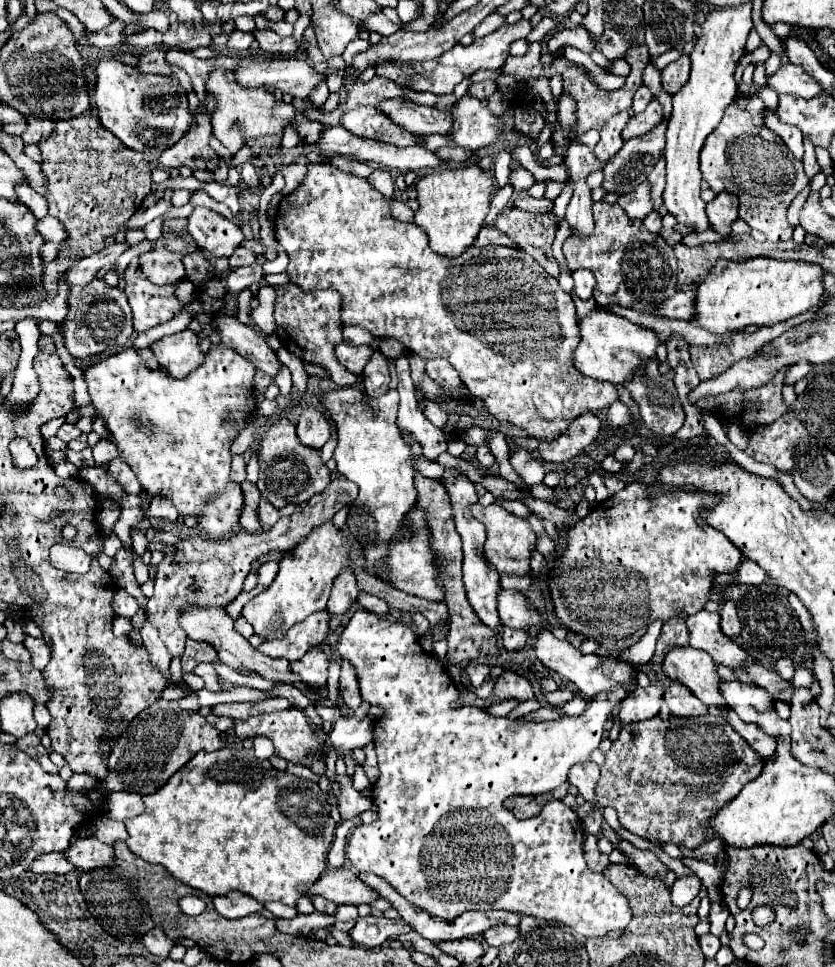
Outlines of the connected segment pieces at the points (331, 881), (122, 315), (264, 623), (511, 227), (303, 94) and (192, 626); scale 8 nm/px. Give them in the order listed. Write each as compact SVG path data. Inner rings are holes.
M339 868L339 870L327 870L325 876L319 878L319 882L315 882L307 896L313 894L321 894L323 898L339 904L369 904L373 900L379 898L379 894L375 894L373 888L369 888L367 884L363 884L359 880L359 876L351 870Z
M95 278L85 286L73 286L69 290L69 312L63 320L63 336L65 346L71 356L87 358L93 354L101 354L111 346L125 346L133 336L131 308L127 304L127 296L119 286L105 284L103 278Z
M331 522L315 528L303 542L293 548L291 558L279 560L279 572L273 584L261 592L259 596L251 598L241 616L255 628L255 634L263 638L263 642L283 638L287 630L299 622L303 622L309 614L323 610L331 592L331 584L339 570L345 566L349 554L349 540L337 530Z
M503 210L495 228L507 234L523 252L531 254L553 278L558 279L560 268L551 254L551 244L559 228L559 218L551 214L531 214L523 210Z
M299 50L292 56L265 58L245 58L235 70L235 78L241 86L267 86L279 88L293 98L307 98L309 92L325 82L327 72L315 72L311 64L299 60Z
M189 606L189 608L183 612L179 624L181 624L181 628L187 632L187 636L189 636L191 640L207 642L207 644L215 646L217 656L219 656L229 668L233 668L233 670L239 670L239 668L241 668L241 670L247 670L247 672L259 672L259 674L261 674L263 678L267 678L267 680L273 680L273 682L277 680L277 682L281 682L281 684L293 684L293 686L297 686L297 688L299 688L307 698L311 698L311 700L319 700L321 696L327 696L325 690L323 690L323 694L317 694L317 692L309 690L303 682L299 682L299 678L291 674L287 660L283 660L283 658L269 658L269 656L265 656L265 654L259 654L259 650L257 650L255 646L251 646L249 640L245 640L241 634L237 634L237 632L233 630L233 618L229 618L223 610Z

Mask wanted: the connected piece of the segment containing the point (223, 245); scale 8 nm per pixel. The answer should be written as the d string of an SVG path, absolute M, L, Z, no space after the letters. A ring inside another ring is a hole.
M197 206L187 218L187 232L195 242L215 256L231 256L233 250L243 242L243 232L231 220L215 210Z

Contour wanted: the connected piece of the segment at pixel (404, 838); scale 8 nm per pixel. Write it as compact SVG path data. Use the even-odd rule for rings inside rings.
M357 610L353 614L353 618L349 620L349 624L345 626L345 630L339 634L337 644L335 644L335 654L341 660L347 660L353 664L357 678L359 678L359 690L361 690L361 698L365 702L369 702L371 706L377 706L383 710L383 714L375 720L373 726L373 744L377 750L377 760L379 760L379 770L381 776L379 780L373 784L371 794L373 794L373 804L377 806L377 814L379 818L373 824L367 826L359 826L353 830L353 834L347 840L347 858L349 862L359 870L367 870L373 872L381 878L385 878L407 902L411 902L413 906L439 916L439 918L455 918L463 912L469 910L511 910L511 912L523 912L527 916L535 916L535 918L543 918L543 920L555 920L561 922L565 926L571 926L577 934L589 938L589 936L605 936L609 930L621 930L629 924L631 920L631 908L627 904L627 898L623 894L617 892L617 888L603 876L597 874L593 870L587 868L585 858L583 858L583 824L579 820L579 816L575 814L575 810L571 810L569 806L565 806L561 800L551 800L543 806L541 814L529 818L529 820L517 820L515 814L511 810L507 810L503 806L505 798L513 796L513 794L543 794L543 792L551 792L553 788L561 786L567 780L567 774L571 770L571 766L575 764L587 764L591 762L591 752L595 748L599 748L599 742L603 738L603 726L607 722L607 716L611 714L613 706L623 700L627 696L627 690L617 686L611 692L603 692L597 694L593 698L593 704L577 718L569 718L563 716L559 720L545 720L545 722L533 722L533 720L523 720L523 718L497 718L491 716L487 708L479 708L479 706L459 706L459 708L451 708L451 702L459 700L459 690L453 682L453 678L449 676L449 672L445 670L445 666L439 662L437 656L427 654L421 646L419 646L419 638L417 634L407 626L407 624L399 624L399 622L389 622L385 618L379 618L377 614L371 614L367 610Z

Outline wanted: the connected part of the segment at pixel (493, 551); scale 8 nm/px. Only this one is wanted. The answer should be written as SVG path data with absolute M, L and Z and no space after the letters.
M479 502L473 504L471 508L471 516L477 518L479 522L485 524L485 530L487 530L487 542L485 542L485 558L487 562L499 572L499 574L519 574L519 576L525 576L531 568L529 568L529 562L531 562L531 554L535 550L535 542L537 542L537 536L535 532L531 530L529 522L523 520L523 518L517 518L513 514L509 514L507 510L503 510L499 504L489 504L489 506L481 506Z

